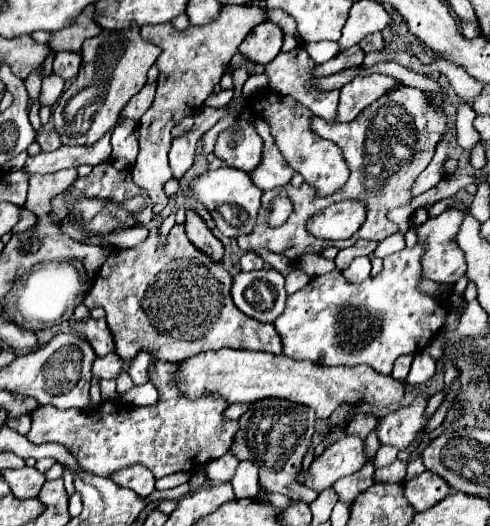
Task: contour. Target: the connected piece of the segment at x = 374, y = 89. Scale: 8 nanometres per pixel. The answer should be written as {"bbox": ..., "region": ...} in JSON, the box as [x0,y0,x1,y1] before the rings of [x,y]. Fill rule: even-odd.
{"bbox":[336,75,396,123],"region":[[[368,75],[368,77],[354,77],[348,85],[340,89],[340,103],[338,103],[338,121],[336,123],[348,123],[352,121],[364,107],[374,103],[378,97],[382,97],[386,91],[396,87],[394,77],[386,75]]]}

